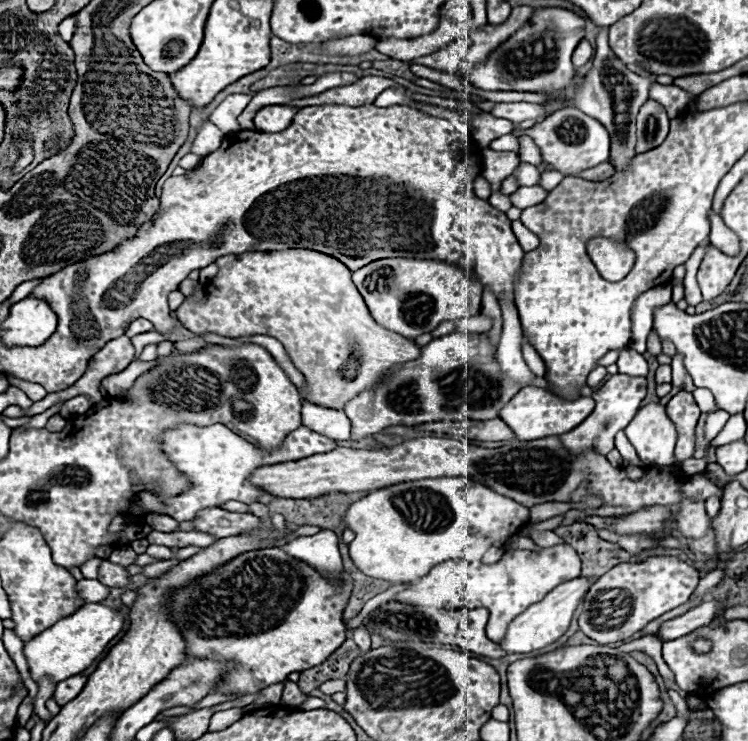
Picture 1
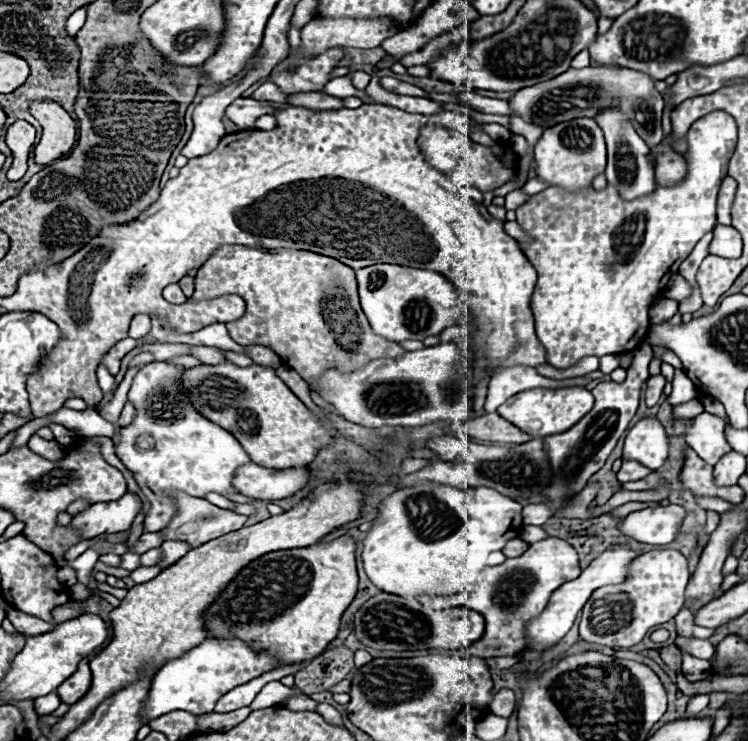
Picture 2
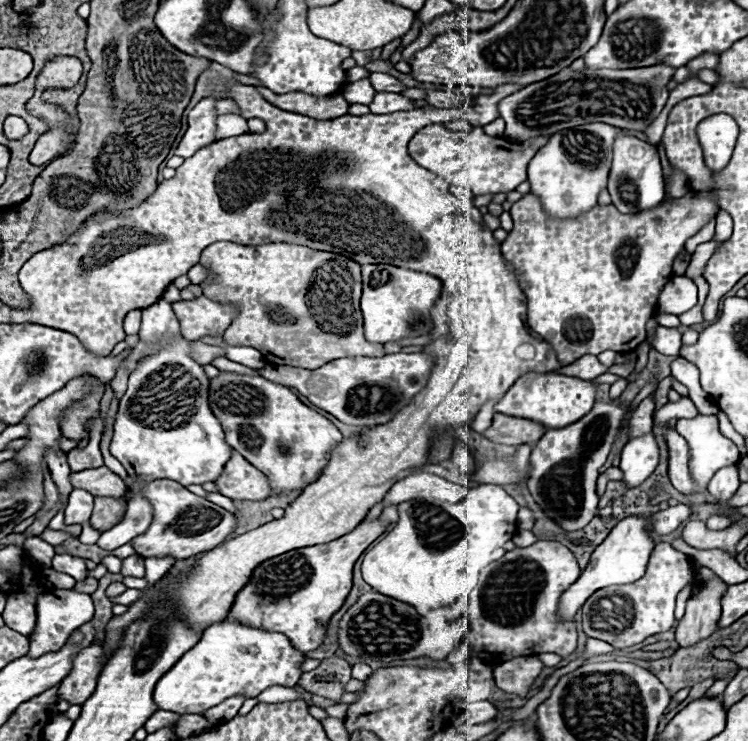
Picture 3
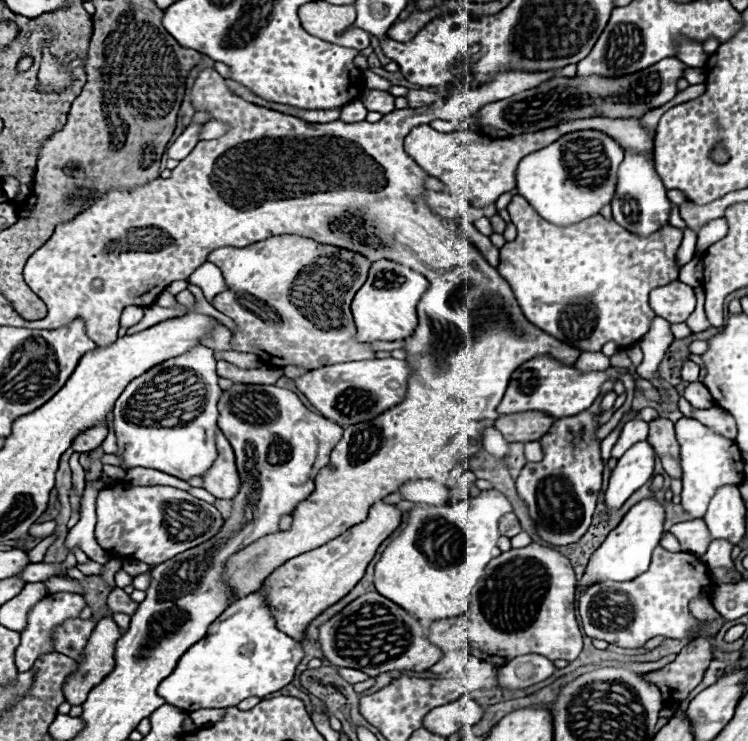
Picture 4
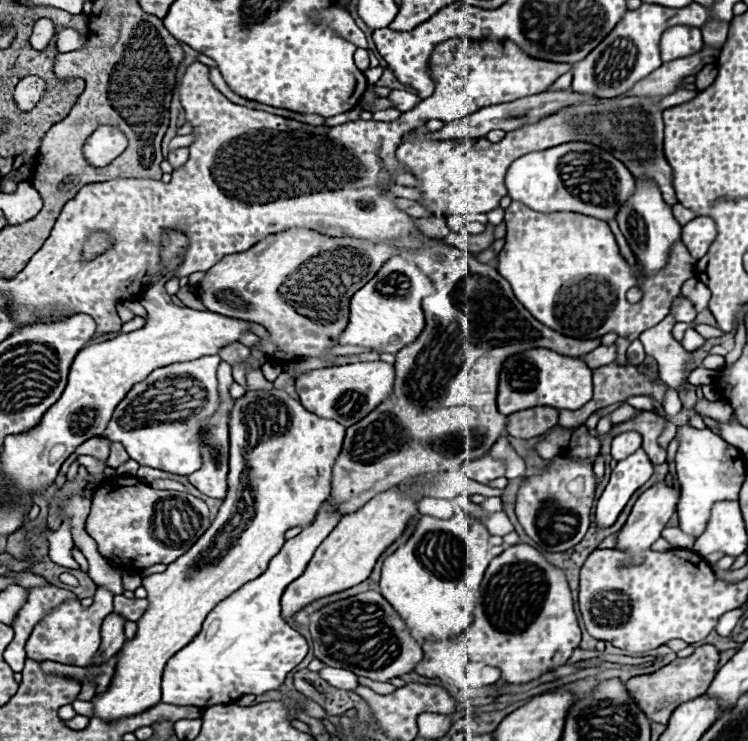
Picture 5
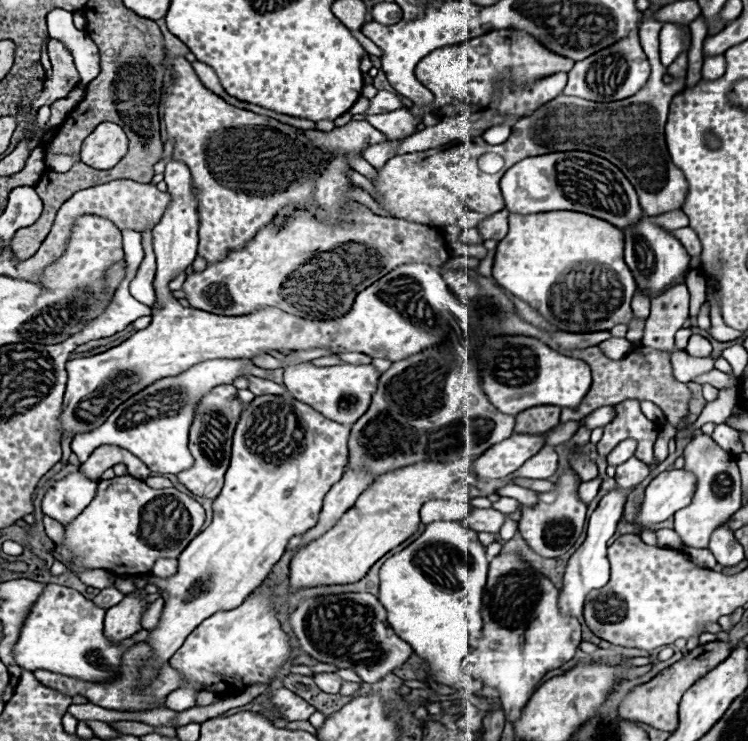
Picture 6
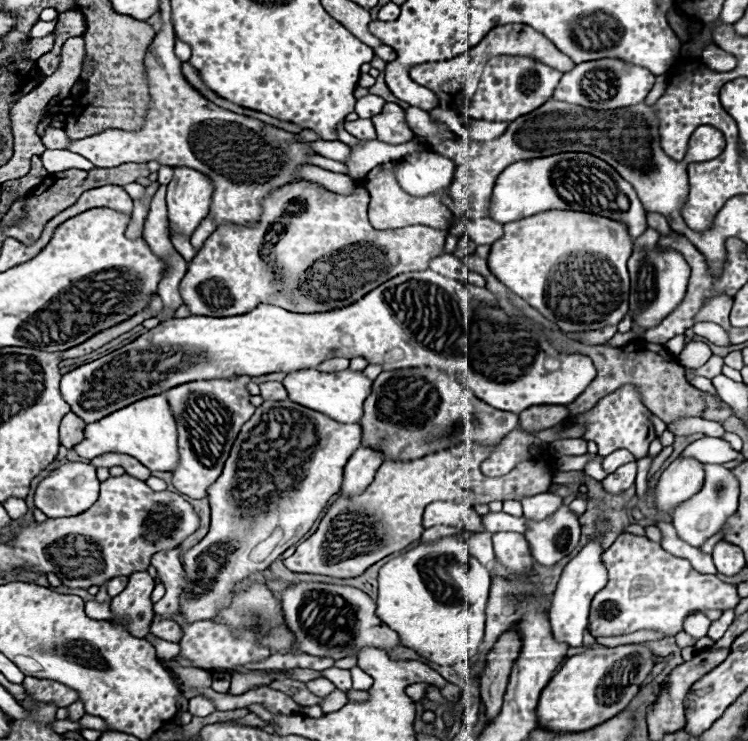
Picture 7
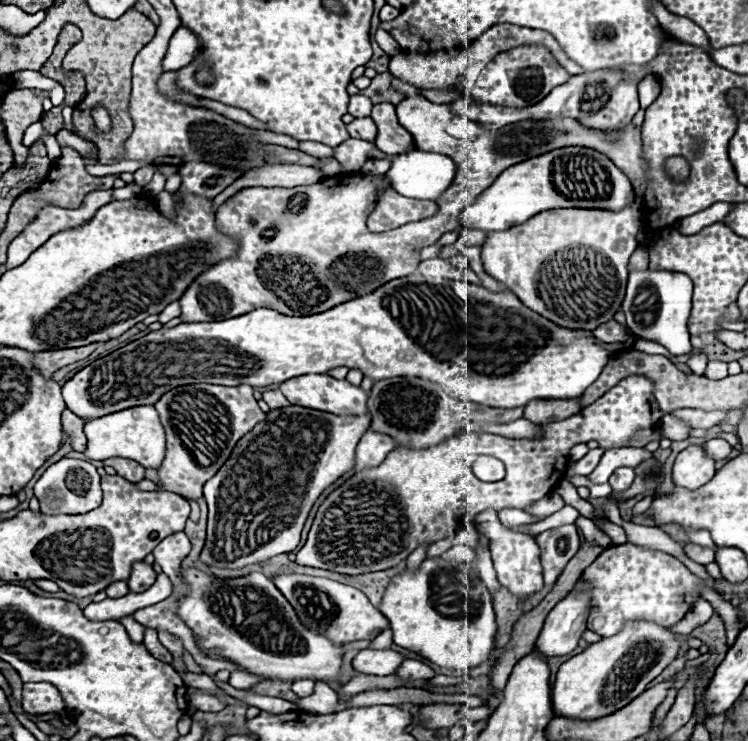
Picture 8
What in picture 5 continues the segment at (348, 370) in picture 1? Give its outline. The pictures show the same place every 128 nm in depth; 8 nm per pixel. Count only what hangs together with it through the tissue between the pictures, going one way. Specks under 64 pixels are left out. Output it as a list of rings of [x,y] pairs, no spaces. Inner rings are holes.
[[[290,228],[290,230],[284,230],[284,232],[278,232],[278,234],[270,234],[266,236],[264,240],[260,240],[258,244],[254,244],[250,250],[246,252],[238,252],[238,254],[230,254],[230,256],[224,256],[218,264],[214,264],[208,272],[206,272],[206,278],[202,284],[198,284],[198,296],[202,300],[202,304],[216,312],[216,314],[224,314],[224,316],[230,316],[230,318],[244,318],[244,320],[250,320],[250,322],[258,322],[262,324],[266,330],[268,330],[268,338],[260,338],[258,346],[254,346],[256,350],[260,352],[266,352],[268,356],[272,356],[272,360],[276,360],[274,356],[278,356],[278,360],[282,362],[290,362],[290,360],[296,360],[296,358],[326,358],[326,360],[332,360],[332,358],[340,358],[340,356],[334,356],[330,354],[330,348],[332,346],[338,346],[336,338],[344,332],[346,324],[348,324],[348,304],[350,304],[350,298],[354,296],[356,290],[360,290],[380,268],[382,264],[390,258],[390,256],[396,256],[398,254],[398,248],[394,244],[372,244],[372,242],[364,242],[364,240],[354,240],[354,238],[328,238],[328,236],[322,236],[314,230],[304,230],[304,228]]]

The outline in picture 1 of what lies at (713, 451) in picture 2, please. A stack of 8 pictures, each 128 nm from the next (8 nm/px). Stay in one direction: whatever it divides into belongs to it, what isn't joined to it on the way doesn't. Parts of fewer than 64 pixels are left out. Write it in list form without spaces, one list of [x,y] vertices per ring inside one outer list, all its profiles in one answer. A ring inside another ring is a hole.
[[[716,410],[716,412],[708,414],[708,418],[706,418],[706,426],[704,426],[704,434],[706,434],[708,446],[710,446],[710,442],[722,432],[722,428],[724,428],[724,424],[726,424],[728,418],[730,418],[730,414],[724,412],[724,410]]]

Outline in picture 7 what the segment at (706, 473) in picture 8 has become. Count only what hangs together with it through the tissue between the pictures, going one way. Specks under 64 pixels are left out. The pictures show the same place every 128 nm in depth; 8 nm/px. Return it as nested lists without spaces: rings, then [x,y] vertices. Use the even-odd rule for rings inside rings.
[[[676,458],[660,476],[654,488],[656,510],[670,512],[704,486],[702,464],[694,458]]]

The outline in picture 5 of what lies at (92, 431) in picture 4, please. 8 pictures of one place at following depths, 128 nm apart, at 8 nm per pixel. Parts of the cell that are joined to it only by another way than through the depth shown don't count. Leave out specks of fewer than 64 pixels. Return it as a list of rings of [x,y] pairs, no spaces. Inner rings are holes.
[[[94,436],[86,442],[82,442],[78,448],[76,448],[76,454],[88,454],[88,456],[94,456],[98,458],[100,462],[106,462],[108,458],[108,440],[102,438],[102,436]]]

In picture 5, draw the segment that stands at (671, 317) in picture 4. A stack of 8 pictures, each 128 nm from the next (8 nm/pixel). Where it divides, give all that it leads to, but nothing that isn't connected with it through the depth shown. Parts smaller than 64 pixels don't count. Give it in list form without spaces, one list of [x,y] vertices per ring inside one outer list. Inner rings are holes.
[[[678,294],[678,296],[672,300],[670,312],[672,312],[672,316],[676,318],[676,322],[684,322],[684,324],[694,322],[694,318],[696,318],[694,304],[692,304],[686,296],[682,296],[682,294]]]

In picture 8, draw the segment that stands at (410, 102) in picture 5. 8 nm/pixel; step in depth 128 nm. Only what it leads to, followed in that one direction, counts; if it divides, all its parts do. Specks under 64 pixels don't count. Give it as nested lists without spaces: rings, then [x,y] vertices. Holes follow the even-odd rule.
[[[356,94],[356,96],[350,96],[350,104],[348,104],[348,114],[352,114],[354,118],[358,116],[370,116],[372,112],[372,100],[368,96],[362,96],[362,94]]]

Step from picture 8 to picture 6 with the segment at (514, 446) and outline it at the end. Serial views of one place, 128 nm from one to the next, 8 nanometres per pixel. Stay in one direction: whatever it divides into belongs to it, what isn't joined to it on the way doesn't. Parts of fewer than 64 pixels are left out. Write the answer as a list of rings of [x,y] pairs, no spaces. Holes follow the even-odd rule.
[[[624,400],[616,406],[616,418],[604,426],[604,436],[598,442],[598,454],[606,456],[618,442],[634,438],[638,442],[636,456],[646,464],[658,464],[654,456],[654,440],[658,436],[658,424],[648,420],[640,412],[638,400]],[[462,458],[452,464],[444,462],[418,462],[414,466],[406,466],[394,472],[388,472],[380,478],[374,480],[374,484],[362,492],[362,496],[356,500],[356,504],[342,514],[336,526],[332,526],[322,538],[310,542],[308,546],[300,548],[292,560],[292,572],[290,572],[290,590],[300,590],[300,588],[316,588],[316,586],[332,586],[332,584],[352,584],[362,580],[370,566],[380,560],[386,552],[408,540],[420,526],[420,508],[428,500],[454,500],[462,494],[462,488],[468,488],[470,496],[488,496],[502,488],[504,484],[510,484],[510,478],[504,480],[478,480],[472,470],[470,470],[472,458]]]

